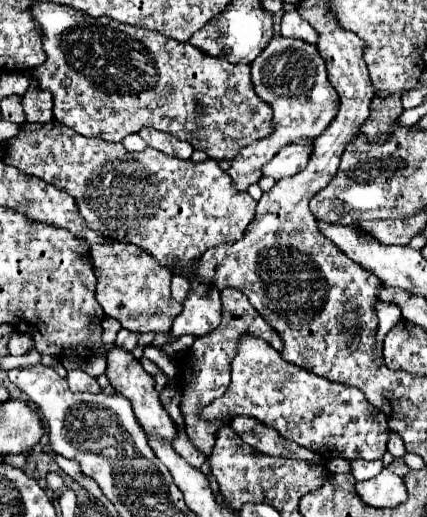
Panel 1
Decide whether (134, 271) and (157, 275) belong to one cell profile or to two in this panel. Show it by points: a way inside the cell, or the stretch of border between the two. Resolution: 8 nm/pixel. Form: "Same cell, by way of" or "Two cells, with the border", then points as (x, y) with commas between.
Same cell, by way of (147, 270)

